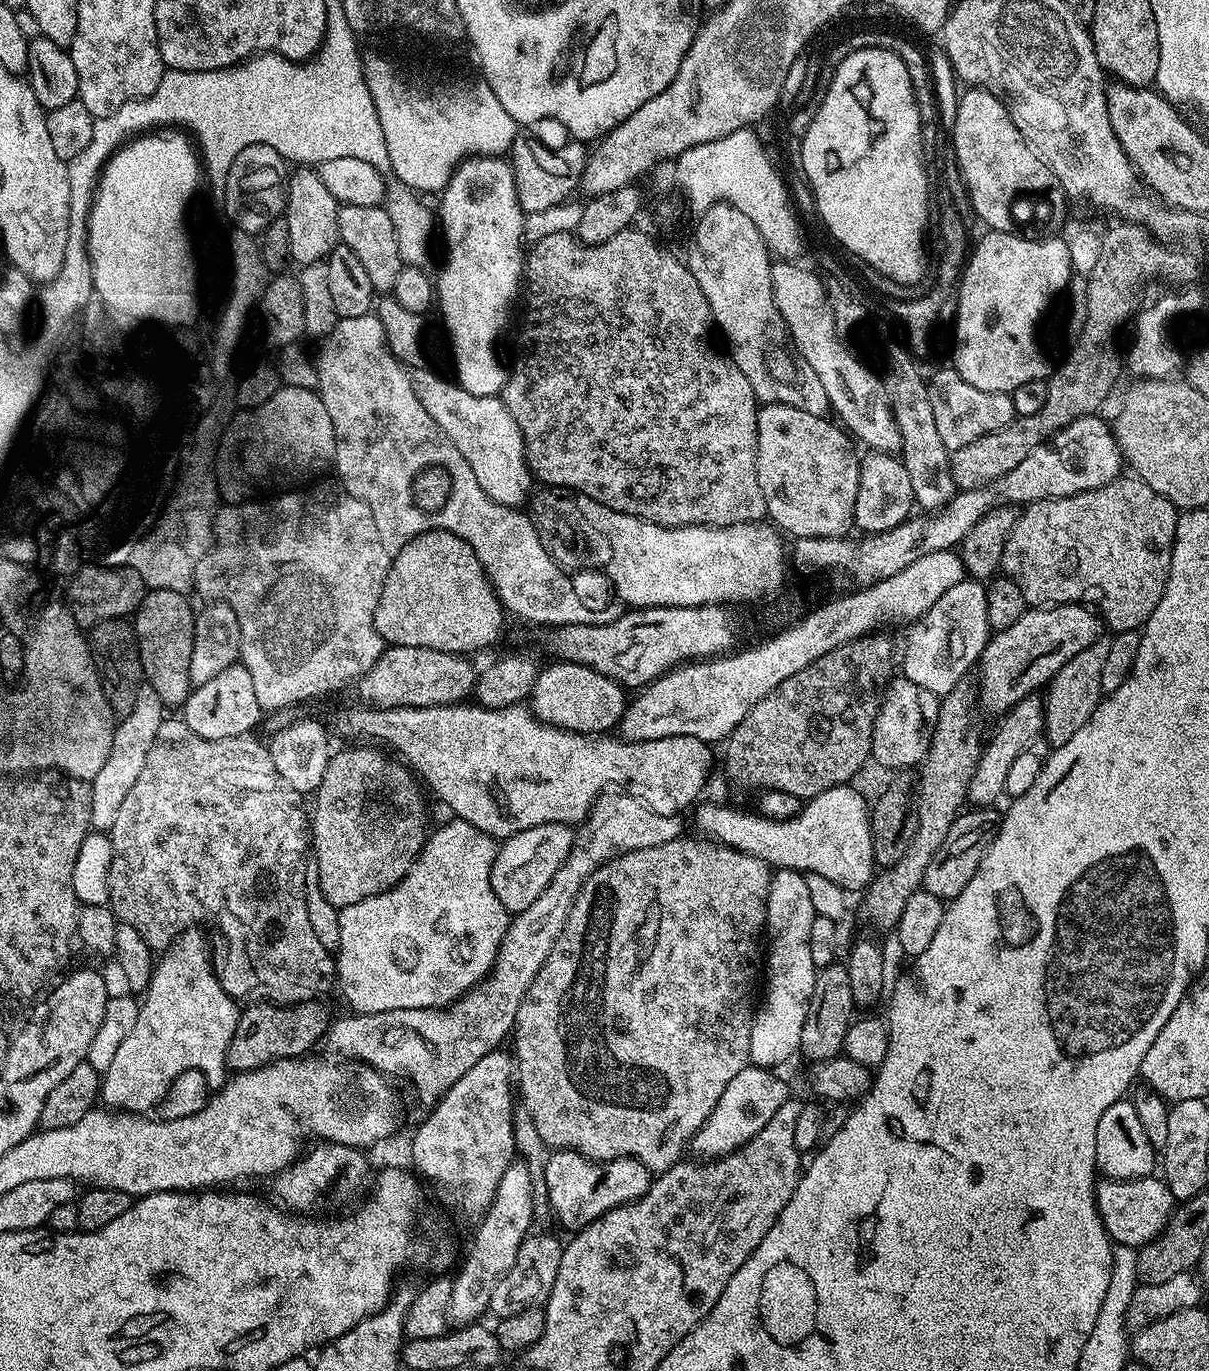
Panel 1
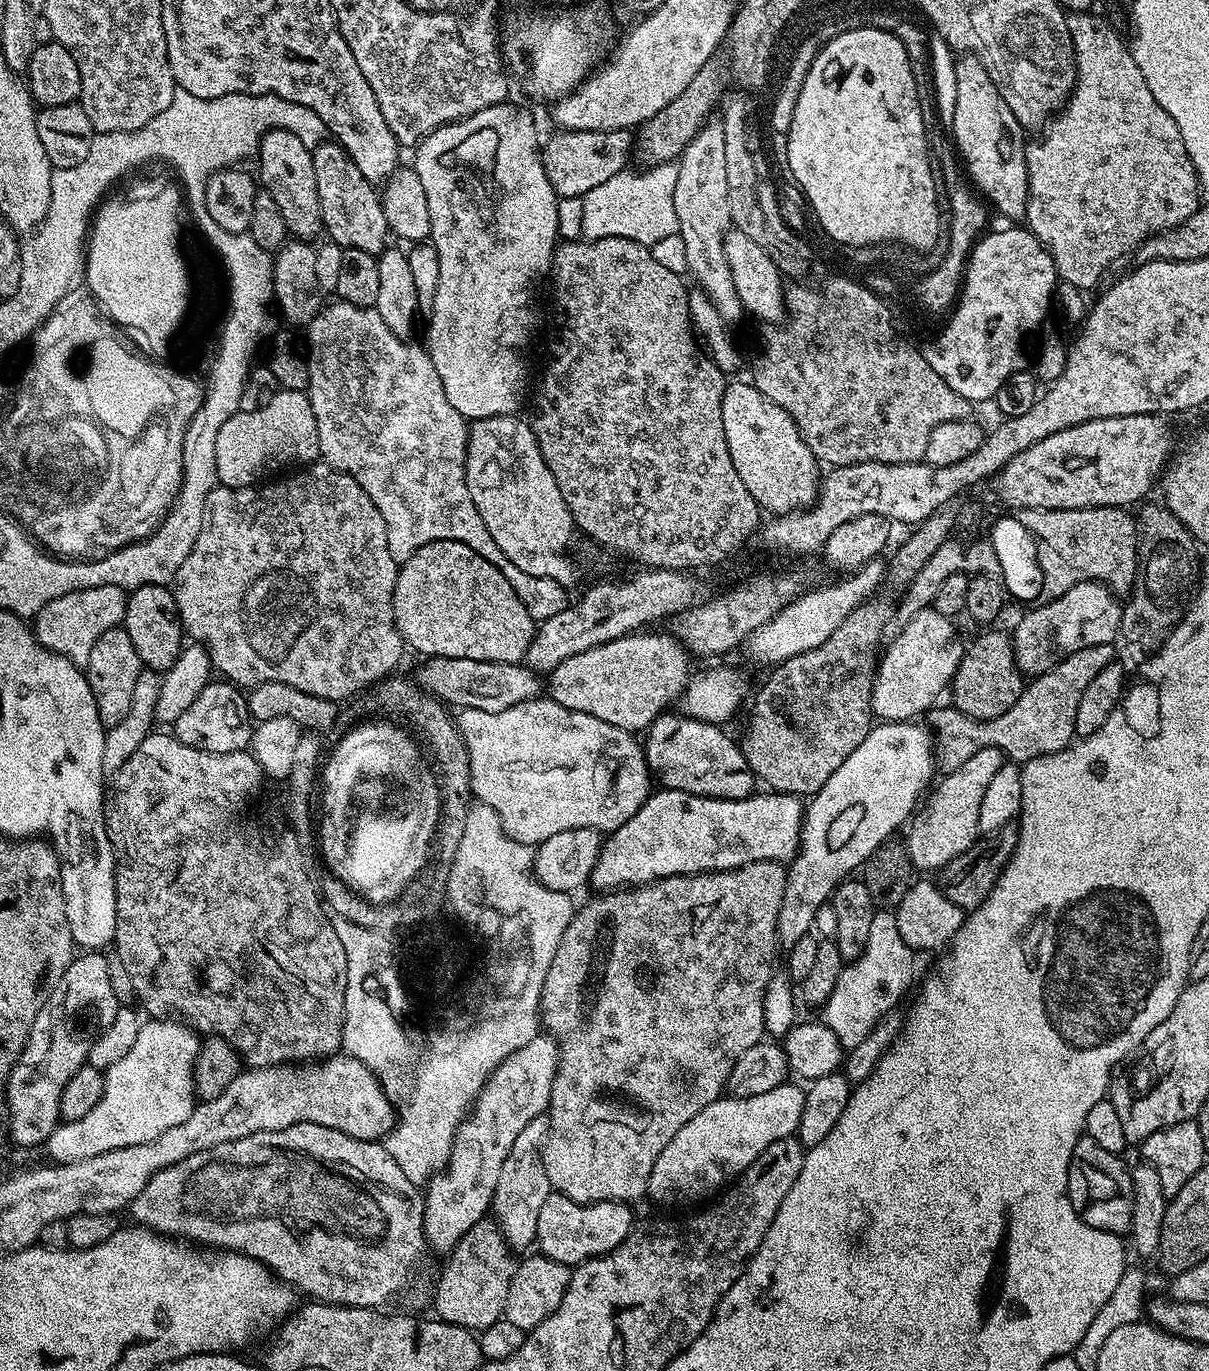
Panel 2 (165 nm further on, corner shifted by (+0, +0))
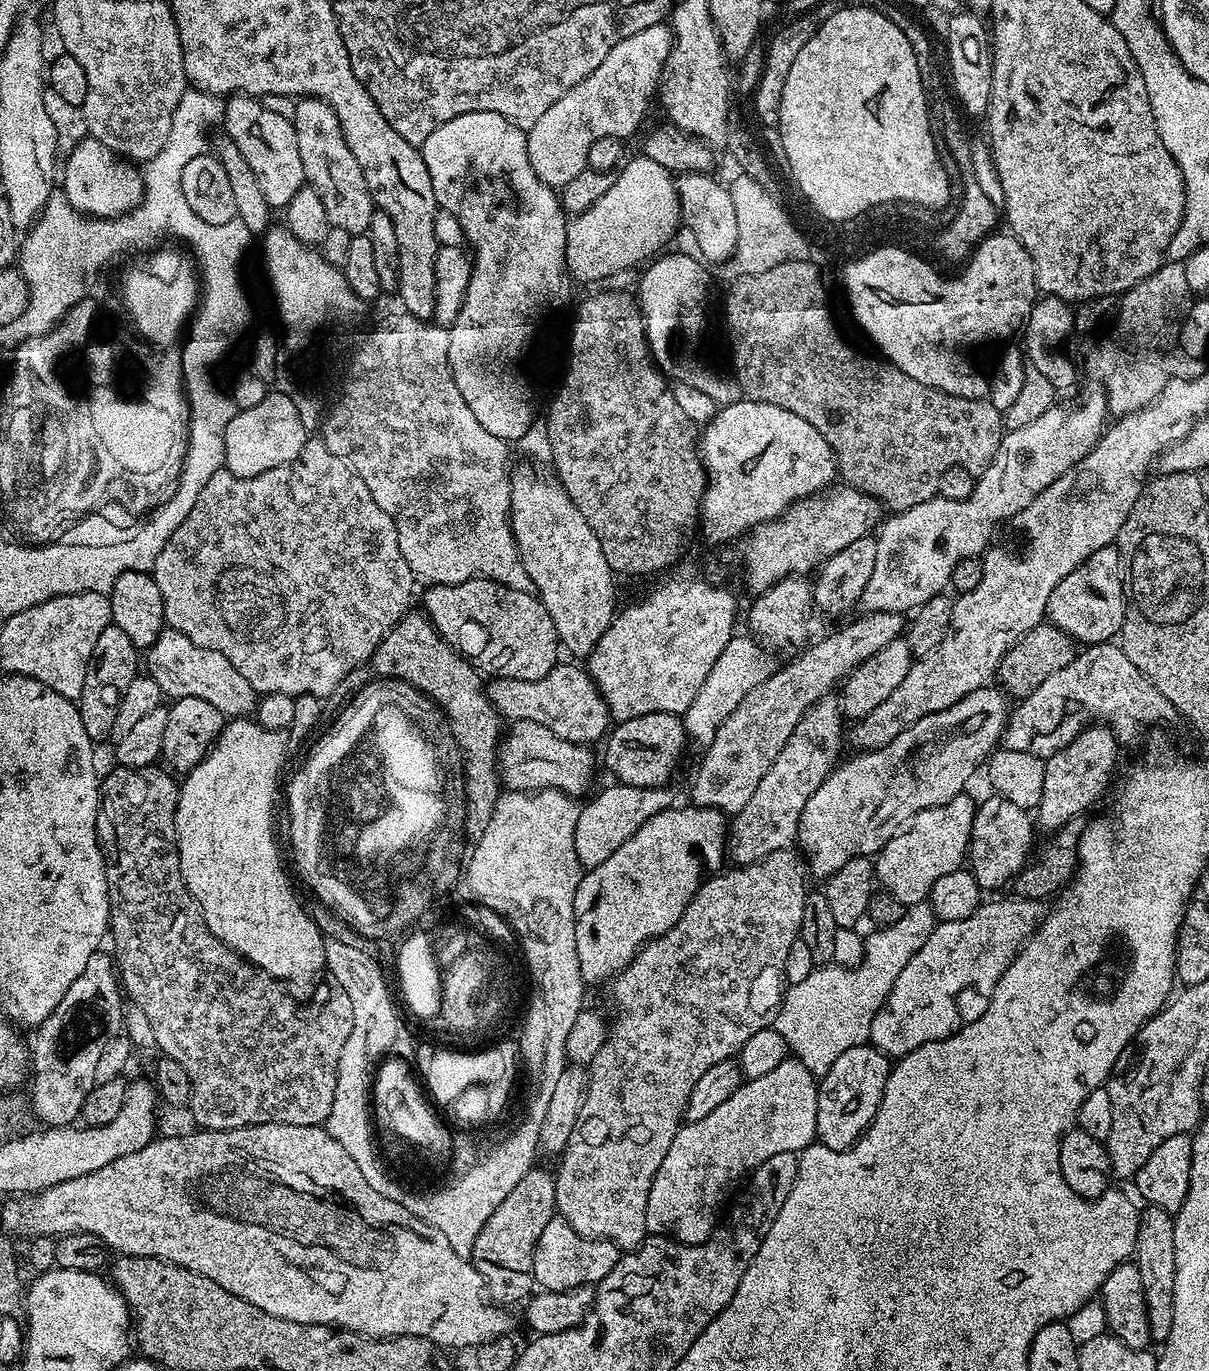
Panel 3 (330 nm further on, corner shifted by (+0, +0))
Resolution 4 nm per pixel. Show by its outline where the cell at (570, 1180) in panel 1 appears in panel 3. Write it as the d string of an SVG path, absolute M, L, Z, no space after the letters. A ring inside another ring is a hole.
M557 1214L550 1222L546 1222L542 1238L538 1238L532 1279L548 1292L569 1292L575 1288L595 1286L602 1278L606 1278L606 1274L610 1274L610 1270L614 1270L614 1266L618 1266L621 1255L622 1249L614 1242L588 1240L585 1236L579 1236L574 1226Z

